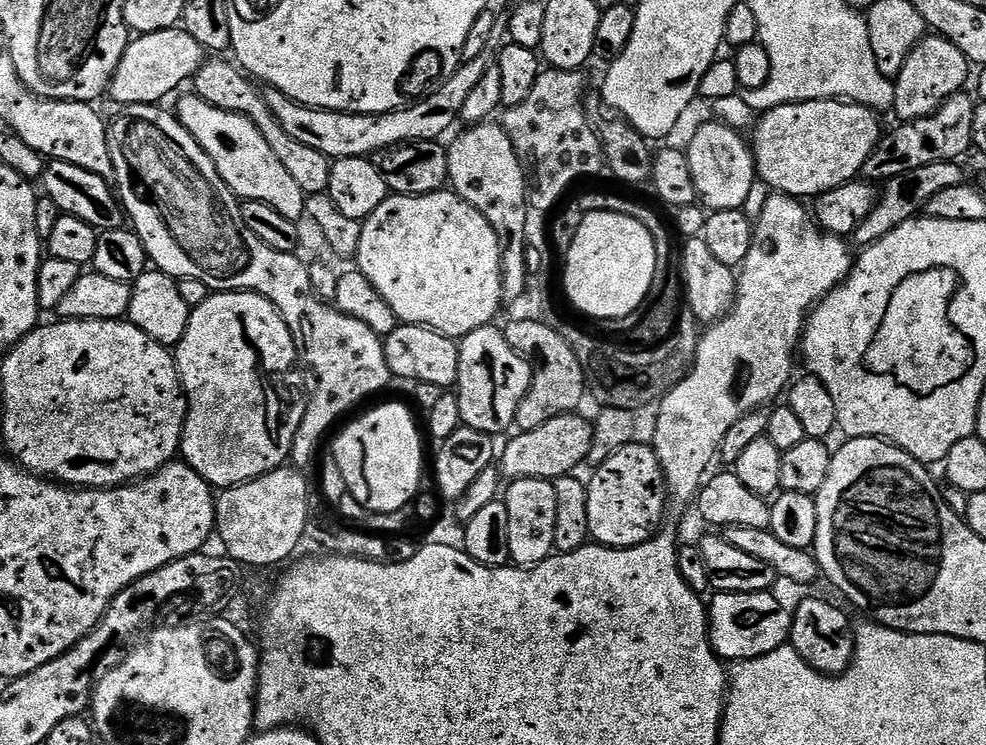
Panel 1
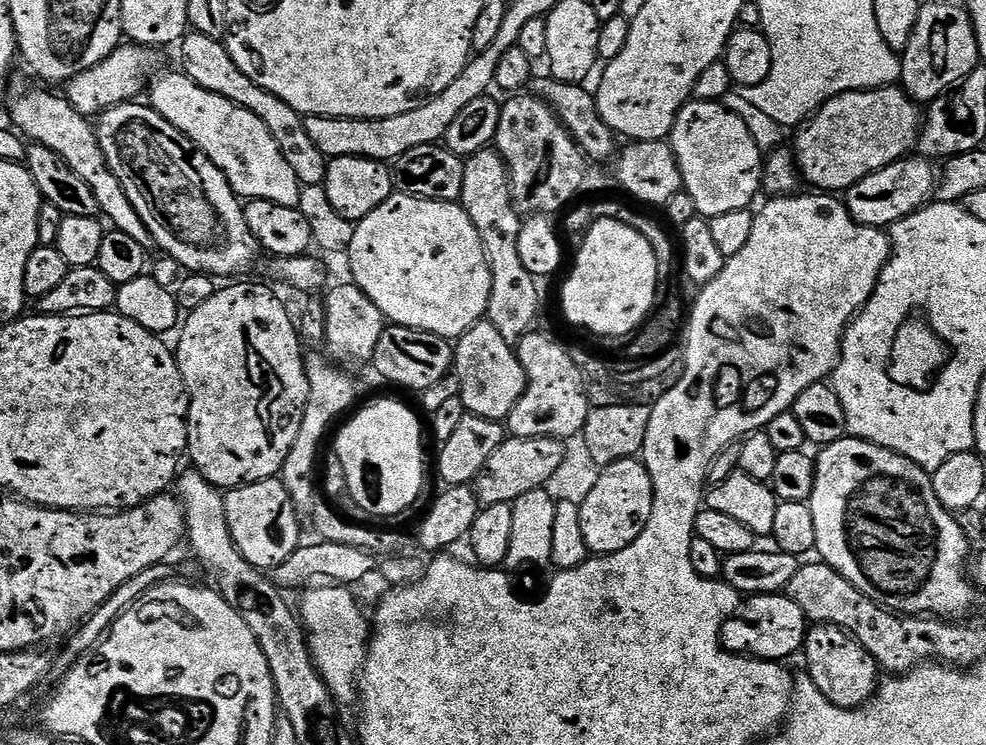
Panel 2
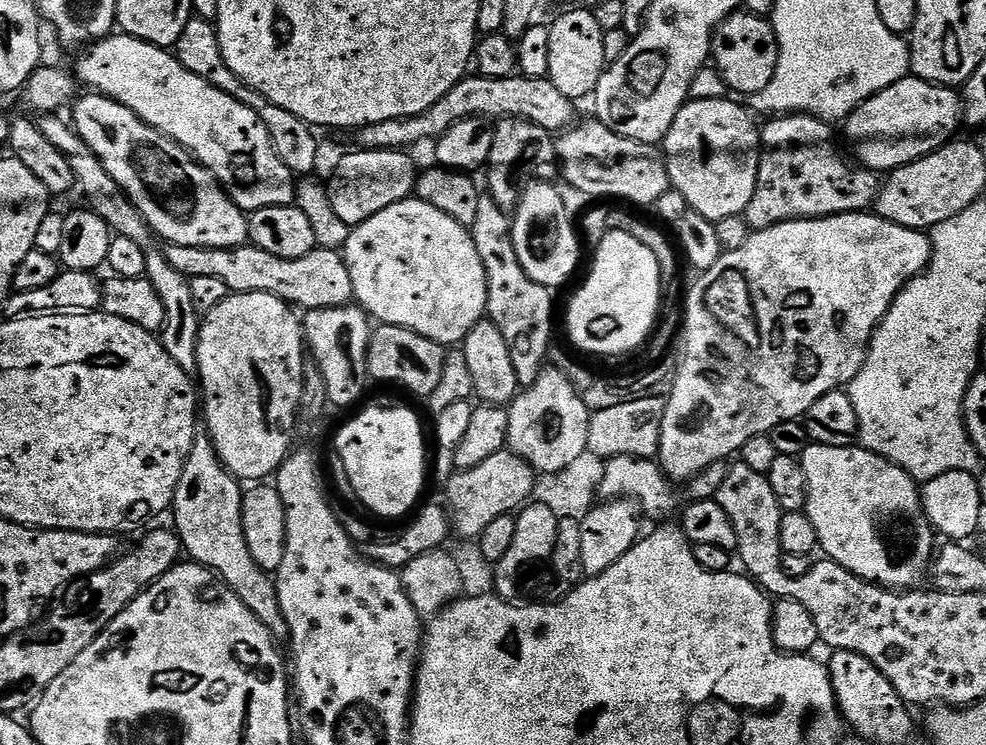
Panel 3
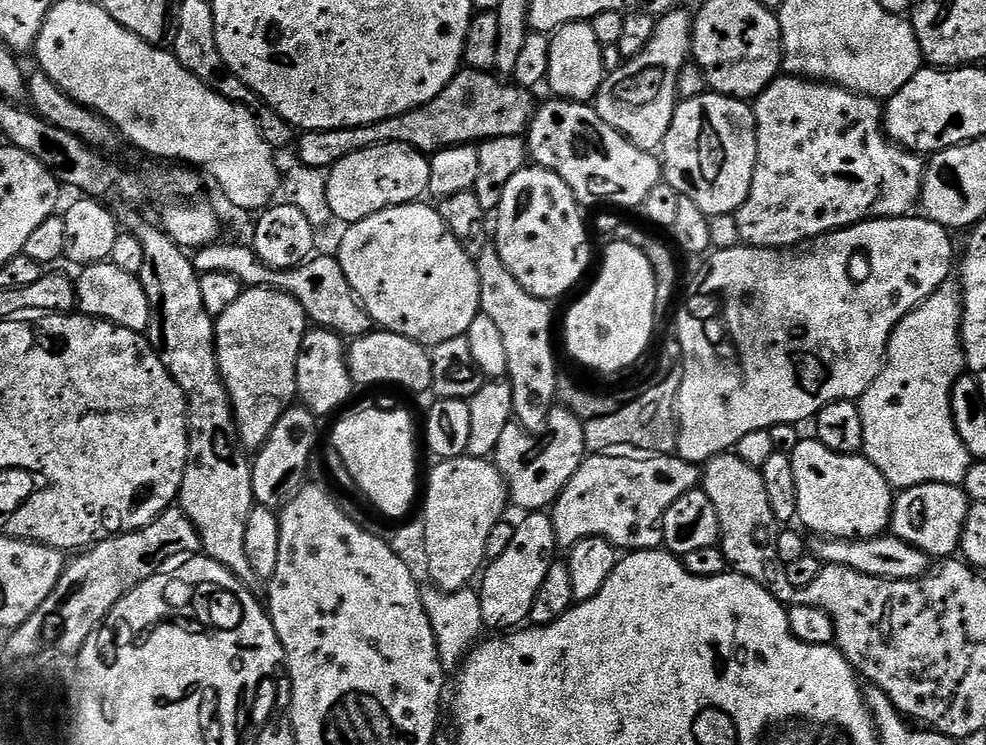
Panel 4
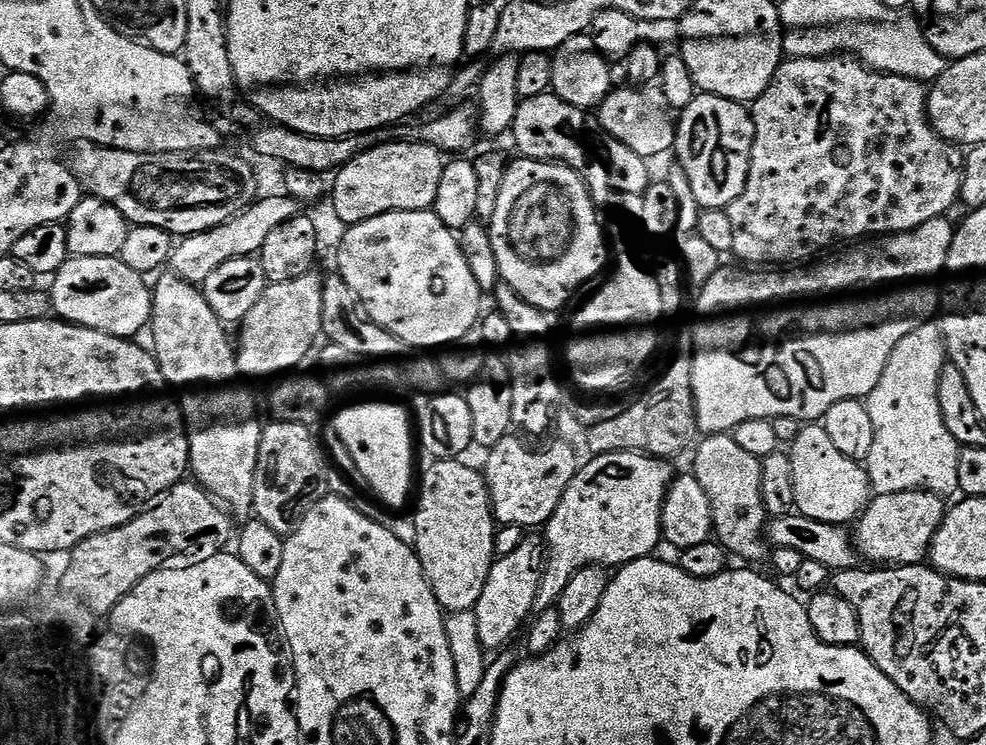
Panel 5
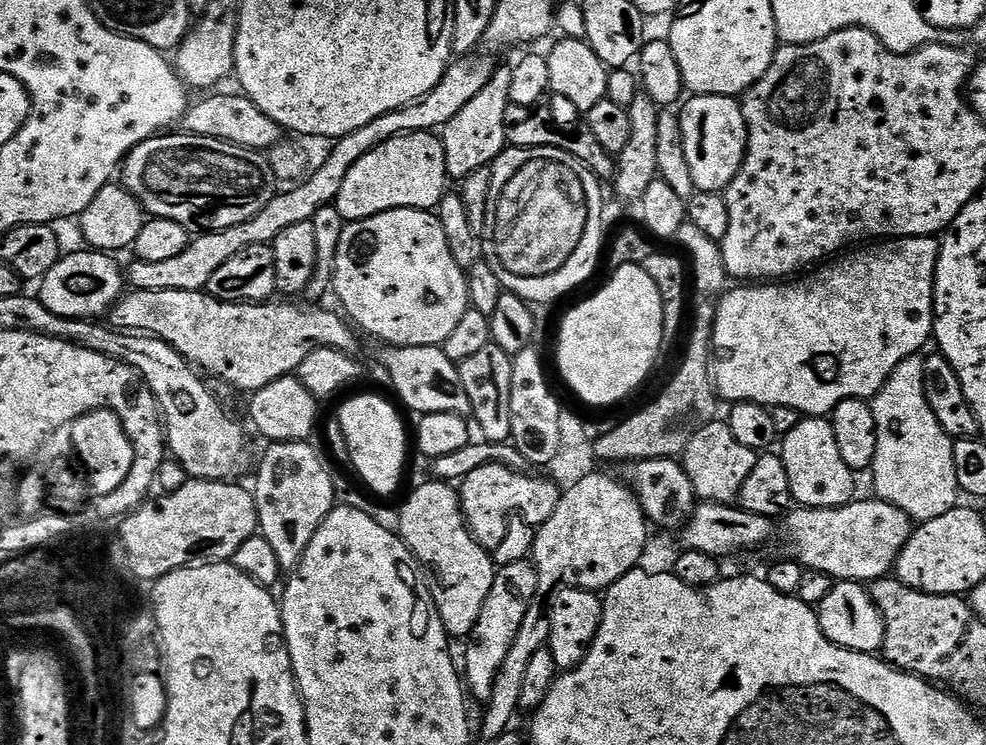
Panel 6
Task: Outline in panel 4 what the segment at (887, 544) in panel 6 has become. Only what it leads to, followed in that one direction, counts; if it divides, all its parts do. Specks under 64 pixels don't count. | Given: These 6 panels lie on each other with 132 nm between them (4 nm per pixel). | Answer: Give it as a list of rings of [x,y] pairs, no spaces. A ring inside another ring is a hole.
[[[919,484],[903,489],[892,506],[891,535],[920,548],[930,558],[952,558],[960,552],[970,501],[958,484]]]

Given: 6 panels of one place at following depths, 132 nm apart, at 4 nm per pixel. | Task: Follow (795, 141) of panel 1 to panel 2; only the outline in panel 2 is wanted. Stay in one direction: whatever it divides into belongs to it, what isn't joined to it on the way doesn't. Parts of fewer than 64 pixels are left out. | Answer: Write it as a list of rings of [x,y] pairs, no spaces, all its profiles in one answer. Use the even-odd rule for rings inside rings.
[[[889,86],[874,88],[866,92],[843,92],[826,101],[799,129],[796,136],[794,155],[796,167],[800,170],[803,183],[813,184],[813,189],[824,194],[844,194],[862,178],[890,166],[896,160],[903,160],[909,155],[908,148],[915,149],[922,132],[922,112],[917,101],[913,100],[903,87]]]

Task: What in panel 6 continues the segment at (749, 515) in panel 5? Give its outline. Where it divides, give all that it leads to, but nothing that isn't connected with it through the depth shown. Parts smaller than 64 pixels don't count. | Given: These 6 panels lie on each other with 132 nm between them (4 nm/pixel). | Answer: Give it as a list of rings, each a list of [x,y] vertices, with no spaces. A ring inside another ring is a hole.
[[[713,422],[702,426],[702,430],[690,438],[682,454],[682,463],[701,501],[735,505],[740,499],[742,482],[746,482],[750,470],[754,470],[757,455],[757,452],[750,450],[750,446],[742,446],[742,442],[730,434],[728,423]]]

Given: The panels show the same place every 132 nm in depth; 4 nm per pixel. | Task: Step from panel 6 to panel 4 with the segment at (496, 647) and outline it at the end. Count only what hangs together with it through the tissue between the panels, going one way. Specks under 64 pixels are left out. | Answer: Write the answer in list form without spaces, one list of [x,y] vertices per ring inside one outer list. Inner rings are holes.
[[[541,510],[529,512],[523,518],[524,521],[516,524],[510,546],[483,569],[481,584],[478,584],[482,618],[488,630],[516,630],[531,617],[538,586],[542,586],[550,566],[557,559],[558,545],[551,515]]]

